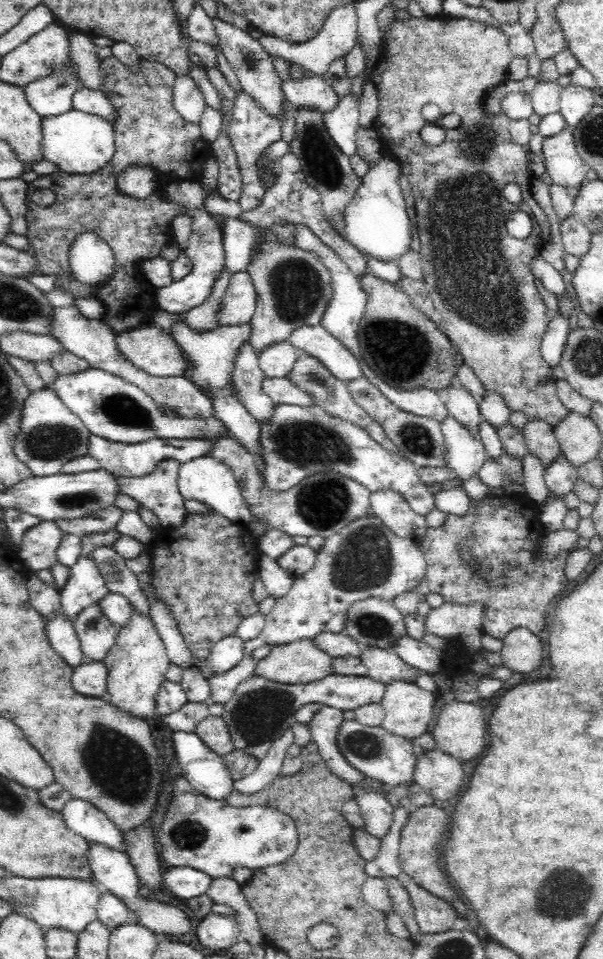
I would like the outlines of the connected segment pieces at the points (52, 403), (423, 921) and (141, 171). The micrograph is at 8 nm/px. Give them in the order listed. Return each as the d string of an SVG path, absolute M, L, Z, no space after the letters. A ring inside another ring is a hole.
M49 386L31 392L23 405L19 432L12 438L16 458L32 471L34 477L52 476L60 473L64 464L89 454L90 431L70 408L59 399Z
M401 872L398 880L407 888L411 896L415 919L419 924L421 934L438 934L454 928L459 914L451 904L431 895L404 872Z
M128 166L118 175L117 188L129 197L142 199L156 193L159 183L150 167Z

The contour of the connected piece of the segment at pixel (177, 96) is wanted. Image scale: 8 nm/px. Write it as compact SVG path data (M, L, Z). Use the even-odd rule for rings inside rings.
M178 76L173 88L173 103L178 114L190 123L199 123L207 106L196 81L188 76Z

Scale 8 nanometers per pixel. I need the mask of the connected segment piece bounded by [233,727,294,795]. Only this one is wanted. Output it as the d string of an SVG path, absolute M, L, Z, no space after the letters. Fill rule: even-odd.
M289 727L284 734L275 740L257 768L248 776L234 781L233 788L242 795L253 795L261 791L266 784L270 784L276 776L281 774L283 762L288 747L294 742L294 733Z

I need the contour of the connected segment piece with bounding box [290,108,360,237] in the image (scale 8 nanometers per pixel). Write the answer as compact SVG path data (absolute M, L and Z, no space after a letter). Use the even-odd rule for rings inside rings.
M304 108L296 111L295 115L295 140L292 142L290 152L298 158L304 180L310 187L320 193L326 218L339 232L339 235L344 237L345 208L354 198L360 181L356 179L356 175L352 171L349 157L345 156L336 147L330 135L326 133L322 113L310 108Z

